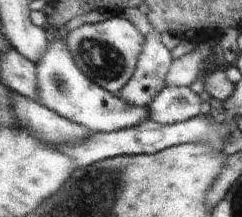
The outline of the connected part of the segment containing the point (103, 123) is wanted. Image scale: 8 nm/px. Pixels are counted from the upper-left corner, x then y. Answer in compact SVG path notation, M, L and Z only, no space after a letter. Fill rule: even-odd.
M64 39L50 40L38 62L39 103L72 122L81 124L96 133L109 133L134 126L147 118L148 107L126 104L120 97L112 96L107 90L91 81L73 61L74 55Z

